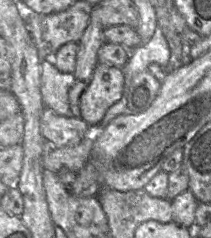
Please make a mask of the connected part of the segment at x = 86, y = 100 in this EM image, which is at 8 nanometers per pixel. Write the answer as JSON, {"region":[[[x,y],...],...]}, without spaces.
{"region":[[[98,63],[91,81],[80,96],[79,117],[98,130],[106,111],[124,95],[126,77],[122,67]]]}

